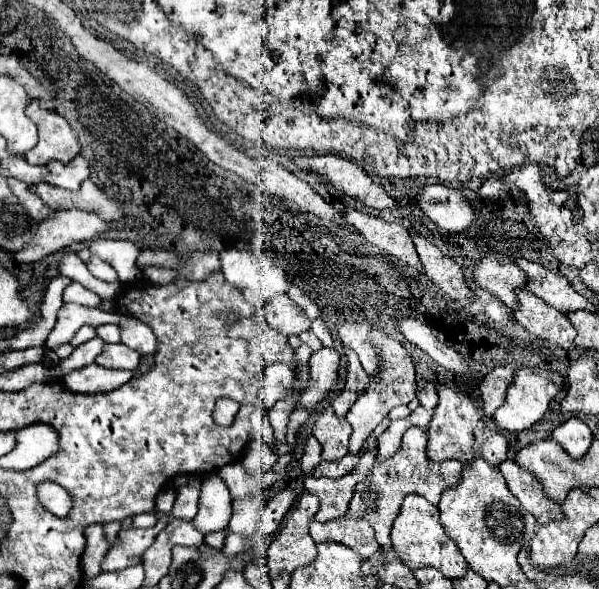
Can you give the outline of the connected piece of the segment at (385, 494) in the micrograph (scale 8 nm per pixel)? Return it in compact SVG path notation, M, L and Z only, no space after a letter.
M410 428L402 438L400 450L392 458L384 460L382 464L374 464L370 478L362 480L356 486L356 492L354 492L354 498L350 502L350 510L346 512L346 516L368 520L372 528L376 530L376 540L382 548L390 548L390 528L400 512L400 504L406 494L414 492L414 494L424 496L430 504L438 504L440 494L446 488L450 488L450 484L454 484L454 480L458 480L460 476L462 464L458 460L430 462L426 458L426 442L428 442L426 430Z

